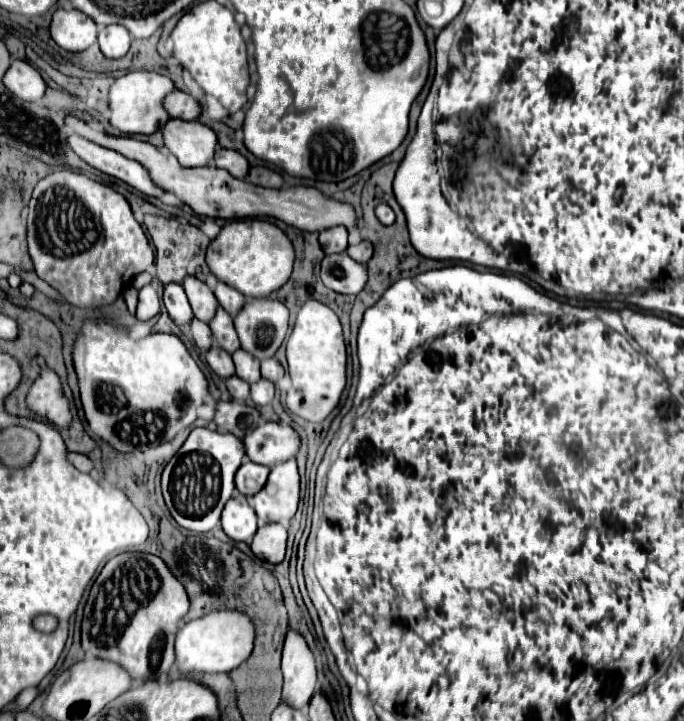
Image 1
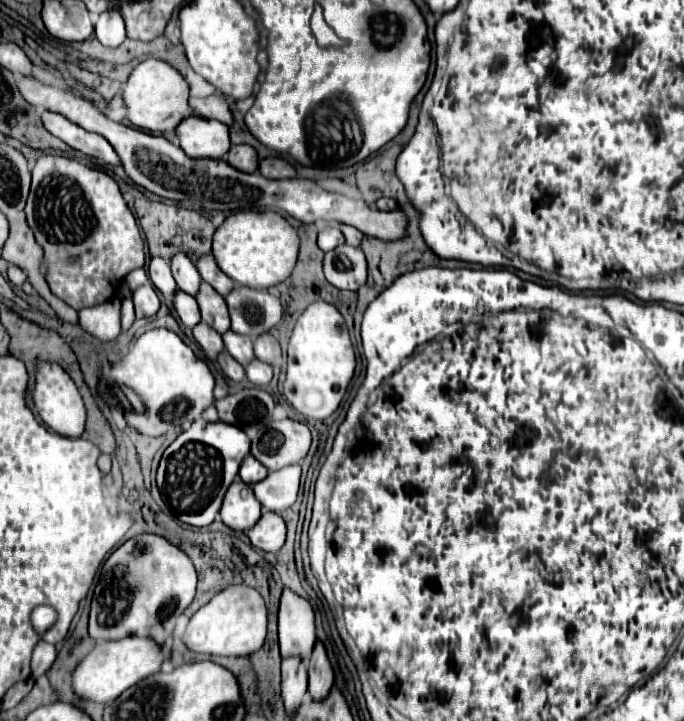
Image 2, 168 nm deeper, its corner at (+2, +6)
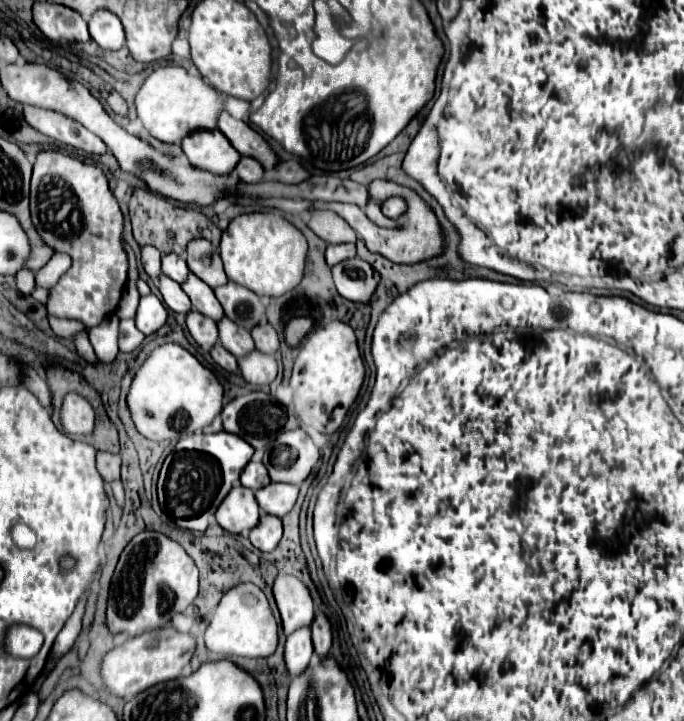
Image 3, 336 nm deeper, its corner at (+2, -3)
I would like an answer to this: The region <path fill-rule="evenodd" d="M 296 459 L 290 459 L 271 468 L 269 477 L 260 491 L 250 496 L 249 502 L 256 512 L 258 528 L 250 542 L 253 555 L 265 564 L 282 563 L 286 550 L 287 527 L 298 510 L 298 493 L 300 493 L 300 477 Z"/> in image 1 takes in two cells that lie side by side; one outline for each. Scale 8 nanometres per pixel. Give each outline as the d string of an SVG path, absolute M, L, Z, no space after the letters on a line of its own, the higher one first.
M294 458L271 468L264 487L250 496L258 525L283 524L288 527L297 513L300 477L296 462Z
M283 524L258 525L250 547L253 555L265 564L282 563L286 550L287 527Z

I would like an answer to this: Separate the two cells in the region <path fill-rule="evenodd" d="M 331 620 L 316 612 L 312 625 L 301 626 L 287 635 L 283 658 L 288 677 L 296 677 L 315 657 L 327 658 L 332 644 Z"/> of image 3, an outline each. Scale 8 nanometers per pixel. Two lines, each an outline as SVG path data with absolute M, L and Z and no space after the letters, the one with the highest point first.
M316 612L311 627L311 638L314 656L317 659L327 658L332 644L331 620L323 612Z
M306 625L295 629L294 632L287 635L285 644L283 658L285 658L286 673L290 678L296 677L315 658L311 627Z

